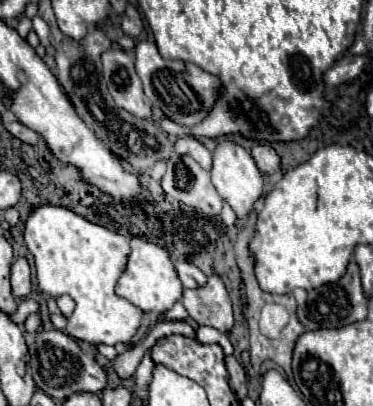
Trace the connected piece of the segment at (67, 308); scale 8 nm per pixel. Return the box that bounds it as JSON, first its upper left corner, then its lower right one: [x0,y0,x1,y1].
[55,296,75,318]

